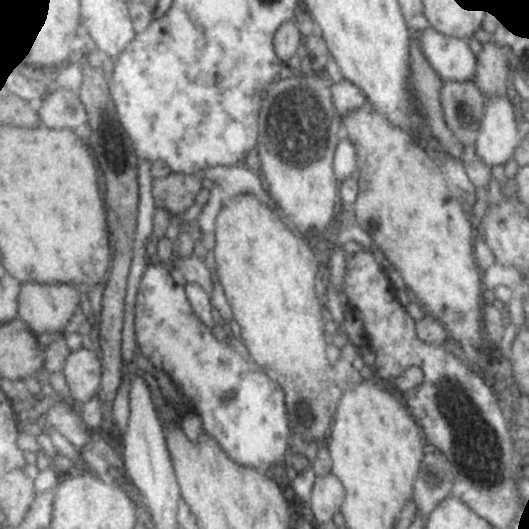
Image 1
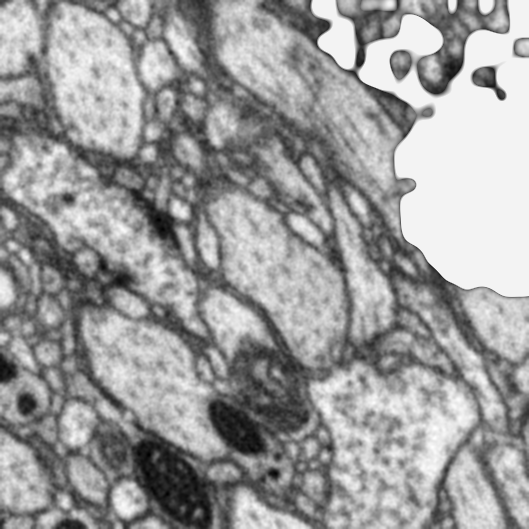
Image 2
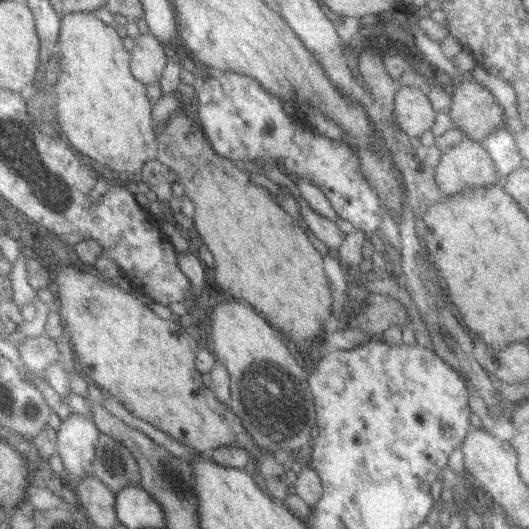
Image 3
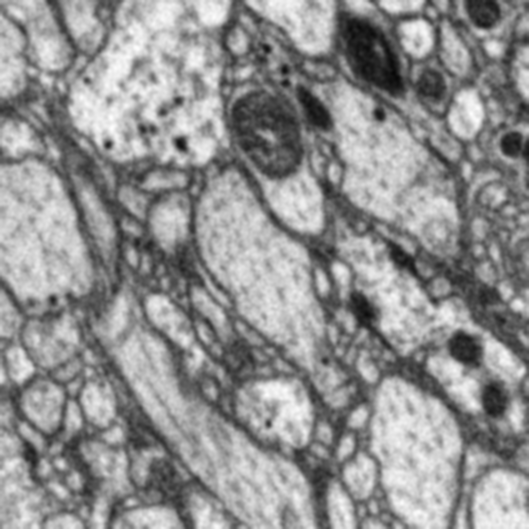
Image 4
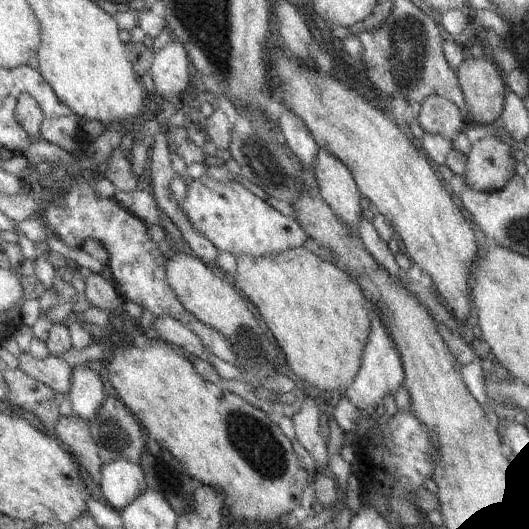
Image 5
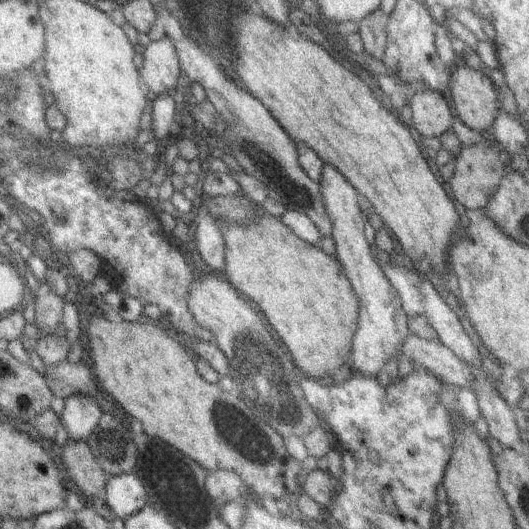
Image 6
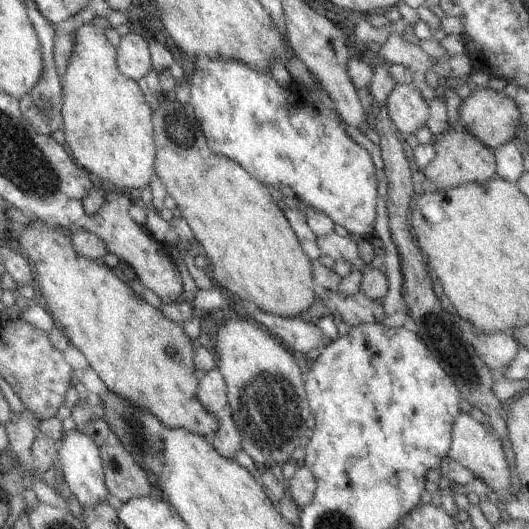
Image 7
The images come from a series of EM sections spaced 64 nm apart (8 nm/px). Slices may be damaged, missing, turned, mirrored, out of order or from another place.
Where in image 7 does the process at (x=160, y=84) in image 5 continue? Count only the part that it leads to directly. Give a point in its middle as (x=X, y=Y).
(x=132, y=60)

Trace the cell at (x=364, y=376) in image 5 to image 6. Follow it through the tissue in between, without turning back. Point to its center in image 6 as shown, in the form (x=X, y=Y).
(x=380, y=333)

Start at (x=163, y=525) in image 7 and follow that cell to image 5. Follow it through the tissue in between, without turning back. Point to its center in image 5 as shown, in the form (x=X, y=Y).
(x=121, y=481)

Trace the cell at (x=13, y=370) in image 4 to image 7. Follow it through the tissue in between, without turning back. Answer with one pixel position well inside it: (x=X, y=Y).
(x=508, y=159)

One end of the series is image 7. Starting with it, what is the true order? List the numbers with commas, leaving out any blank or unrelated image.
7, 1, 3, 4, 2, 6, 5

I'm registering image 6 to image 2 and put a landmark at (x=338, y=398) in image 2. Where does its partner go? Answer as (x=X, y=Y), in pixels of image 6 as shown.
(x=338, y=398)

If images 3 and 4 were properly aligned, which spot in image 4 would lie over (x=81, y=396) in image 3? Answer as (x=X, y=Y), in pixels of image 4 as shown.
(x=458, y=149)

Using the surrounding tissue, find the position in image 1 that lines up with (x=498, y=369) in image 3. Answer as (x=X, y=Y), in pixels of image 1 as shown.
(x=69, y=99)

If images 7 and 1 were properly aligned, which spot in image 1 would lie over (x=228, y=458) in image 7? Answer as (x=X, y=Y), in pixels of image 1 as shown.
(x=353, y=89)

